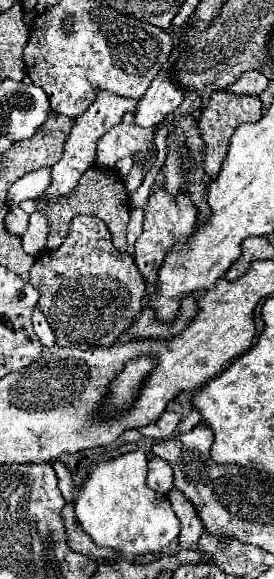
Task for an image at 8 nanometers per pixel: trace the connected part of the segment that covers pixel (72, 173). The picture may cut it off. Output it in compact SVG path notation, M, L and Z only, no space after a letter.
M101 91L95 99L95 103L79 117L75 119L75 125L71 129L71 135L65 143L65 153L63 153L63 159L59 163L55 163L51 167L51 185L49 189L45 191L45 195L39 199L43 201L45 205L49 205L51 201L55 201L57 197L65 197L69 195L77 181L81 179L81 175L91 167L95 165L95 151L97 151L97 139L103 137L113 125L121 123L123 115L125 113L133 113L135 111L135 105L137 105L137 99L127 99L127 97L119 97L119 95L113 95L113 93L107 93L107 91Z

